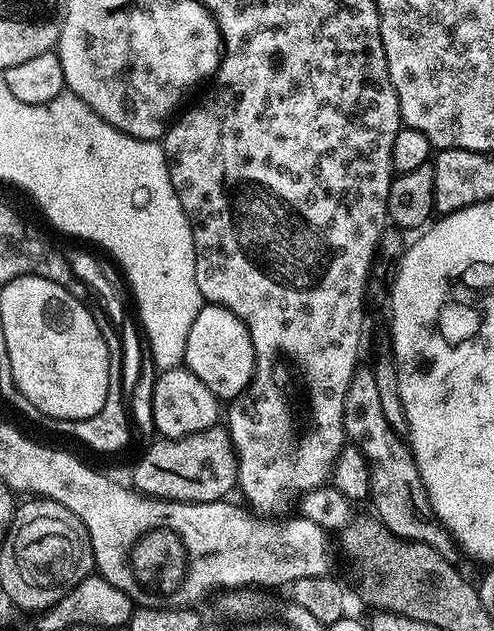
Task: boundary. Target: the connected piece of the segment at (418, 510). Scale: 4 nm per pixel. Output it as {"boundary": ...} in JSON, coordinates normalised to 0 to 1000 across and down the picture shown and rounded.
{"boundary":[[[723,582],[713,594],[696,645],[696,688],[745,727],[753,751],[749,799],[761,803],[759,816],[769,829],[816,856],[860,862],[887,872],[887,878],[909,884],[921,883],[927,862],[874,807],[870,789],[862,783],[862,770],[846,751],[846,739],[834,723],[832,708],[804,689],[789,669],[781,669],[781,655],[773,651],[773,635],[765,626],[761,593],[751,582]]]}

